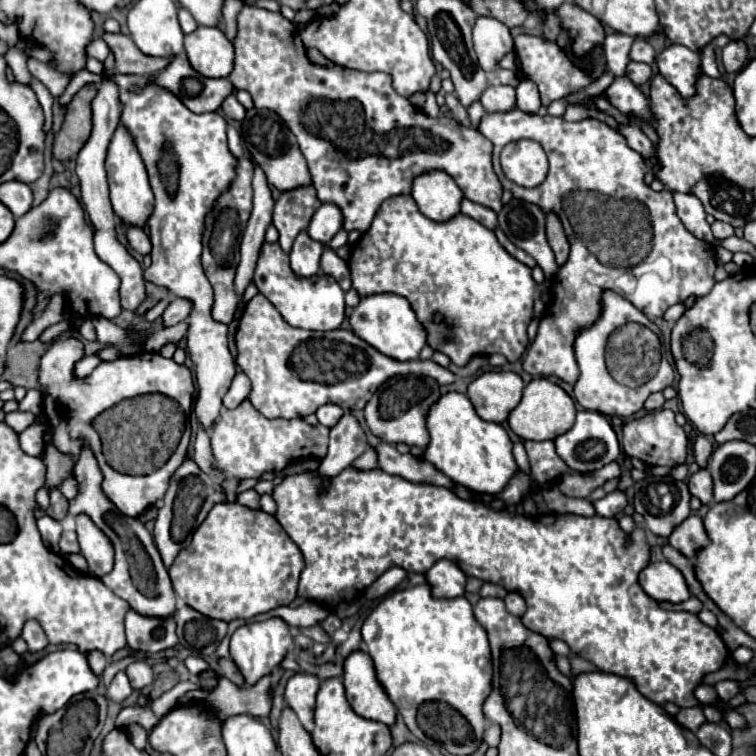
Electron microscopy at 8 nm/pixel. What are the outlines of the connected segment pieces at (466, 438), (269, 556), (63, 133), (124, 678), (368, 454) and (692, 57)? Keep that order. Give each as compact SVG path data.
M448 393L440 397L428 413L428 431L430 445L426 447L426 461L474 493L498 495L518 473L518 465L512 455L512 441L504 427L482 421L470 399L462 393Z
M218 503L212 507L210 515L192 535L190 547L182 549L170 567L170 579L176 595L210 619L232 621L232 619L250 619L270 609L290 605L296 597L298 577L302 573L304 559L296 543L282 531L282 525L262 509L252 511L240 503Z
M84 85L68 103L62 129L54 137L54 145L52 145L54 159L68 161L84 147L92 129L90 101L94 99L94 95L96 95L96 87Z
M120 671L114 679L112 679L112 683L108 685L108 699L110 701L116 701L116 703L122 703L126 697L130 697L132 695L132 685L130 685L130 679L128 679L128 675L124 673L124 671Z
M370 447L368 451L364 451L364 453L352 463L352 467L358 469L358 471L370 471L370 469L374 469L374 467L376 467L376 453L374 453L374 449Z
M670 45L658 55L658 67L662 77L684 97L692 97L696 81L702 75L700 53L682 45Z

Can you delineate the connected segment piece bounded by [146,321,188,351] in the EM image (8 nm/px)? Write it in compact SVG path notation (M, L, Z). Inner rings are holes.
M182 321L178 325L172 327L158 327L148 339L146 339L146 351L160 351L160 347L164 347L166 343L178 343L188 331L188 323Z

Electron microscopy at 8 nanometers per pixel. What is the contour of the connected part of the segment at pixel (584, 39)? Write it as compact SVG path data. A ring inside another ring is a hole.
M564 1L558 9L554 9L554 15L560 19L562 29L568 31L570 49L578 59L584 59L596 47L602 45L606 31L604 25L594 15L582 11L578 5L570 1Z

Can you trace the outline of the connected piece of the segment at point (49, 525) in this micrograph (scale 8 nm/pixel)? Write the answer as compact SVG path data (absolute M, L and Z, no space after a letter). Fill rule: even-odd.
M40 517L38 529L40 529L42 541L46 543L46 547L50 547L52 551L60 551L58 541L60 541L60 535L62 535L62 525L58 521L54 521L52 517Z

